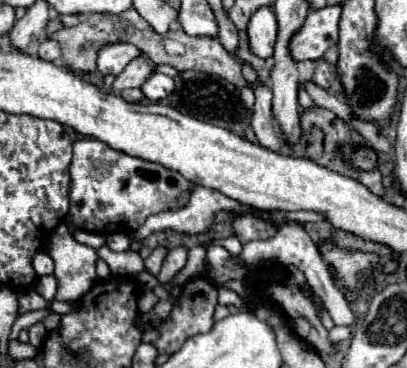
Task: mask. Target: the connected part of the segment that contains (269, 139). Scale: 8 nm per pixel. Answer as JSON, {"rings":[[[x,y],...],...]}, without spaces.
{"rings":[[[238,60],[238,62],[242,66],[242,76],[252,86],[254,96],[256,96],[254,114],[252,114],[252,128],[256,132],[256,138],[258,138],[260,146],[278,152],[282,148],[282,140],[280,140],[280,134],[274,128],[274,120],[272,120],[272,110],[270,110],[272,90],[260,82],[256,70],[248,62],[244,62],[244,60]]]}

